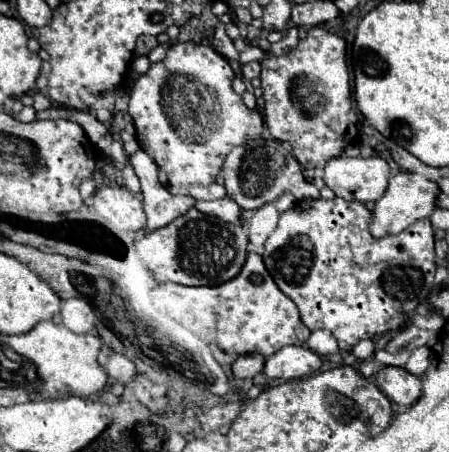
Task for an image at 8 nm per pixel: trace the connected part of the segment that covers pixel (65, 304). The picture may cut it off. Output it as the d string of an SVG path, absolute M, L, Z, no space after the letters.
M71 297L67 301L61 301L59 313L61 313L63 325L67 329L71 329L73 333L89 333L93 329L95 315L93 315L91 307L79 297Z

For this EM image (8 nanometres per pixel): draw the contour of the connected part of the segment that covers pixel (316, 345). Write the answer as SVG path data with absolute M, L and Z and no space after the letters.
M315 329L311 331L309 339L305 341L305 345L313 351L317 351L319 355L327 355L327 353L335 353L339 349L337 341L335 341L335 335L327 329Z

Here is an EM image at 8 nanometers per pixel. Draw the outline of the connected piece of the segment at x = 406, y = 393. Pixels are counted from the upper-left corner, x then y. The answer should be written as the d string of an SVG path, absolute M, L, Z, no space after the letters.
M383 367L377 373L377 383L389 399L403 407L415 405L415 401L419 401L419 397L423 395L421 379L399 367Z

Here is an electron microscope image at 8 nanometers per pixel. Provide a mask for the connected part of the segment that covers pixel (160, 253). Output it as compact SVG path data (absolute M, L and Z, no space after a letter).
M189 209L187 213L175 217L163 229L143 235L137 241L137 251L139 251L139 257L149 265L149 269L153 273L161 273L171 283L185 285L185 287L217 287L217 285L223 285L223 283L235 279L241 273L241 269L247 261L247 243L249 243L249 237L247 237L245 225L241 221L231 223L231 221L223 221L215 215L207 215L207 213L199 213L195 209Z

